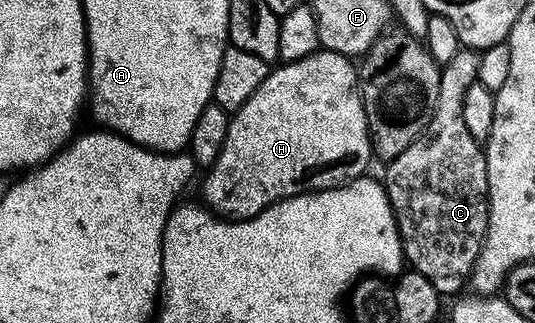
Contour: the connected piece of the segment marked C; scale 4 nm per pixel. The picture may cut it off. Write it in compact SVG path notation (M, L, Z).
M463 48L443 64L448 72L442 73L439 80L439 100L435 100L435 112L427 128L413 141L411 148L407 148L407 152L399 152L399 156L395 156L384 167L383 185L389 194L389 203L397 221L405 262L414 271L425 276L441 296L457 296L462 293L461 289L466 289L489 227L487 160L482 143L471 136L470 129L463 120L464 94L473 82L478 81L481 56L480 50Z

